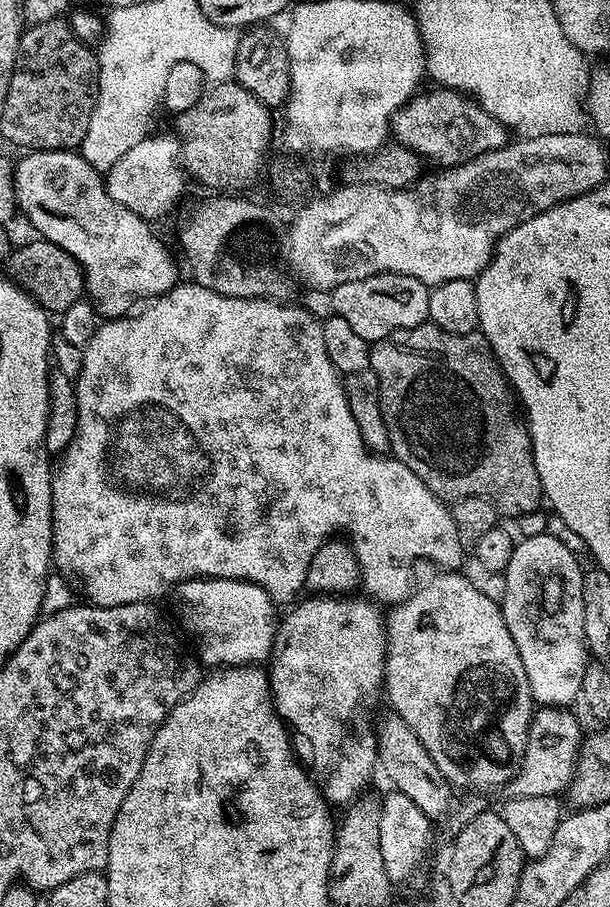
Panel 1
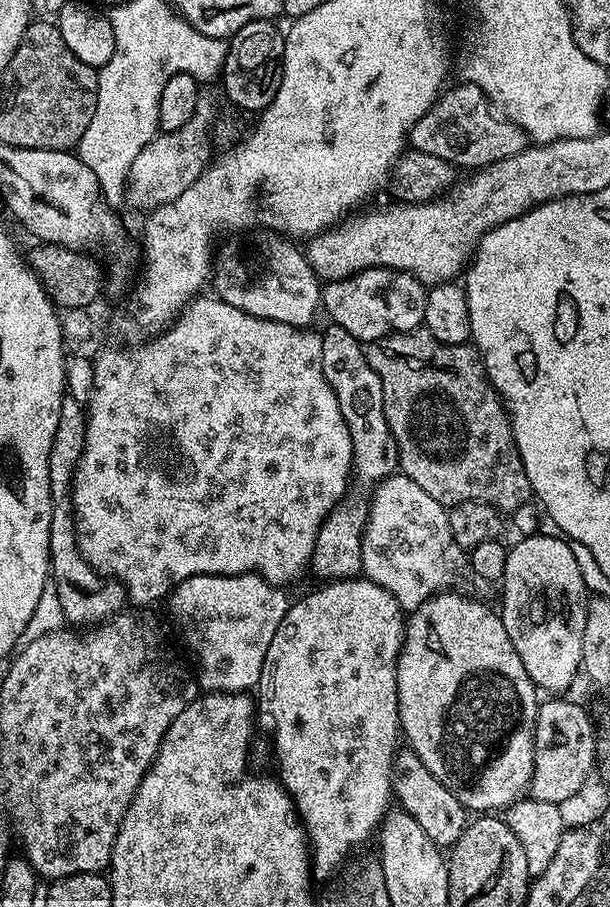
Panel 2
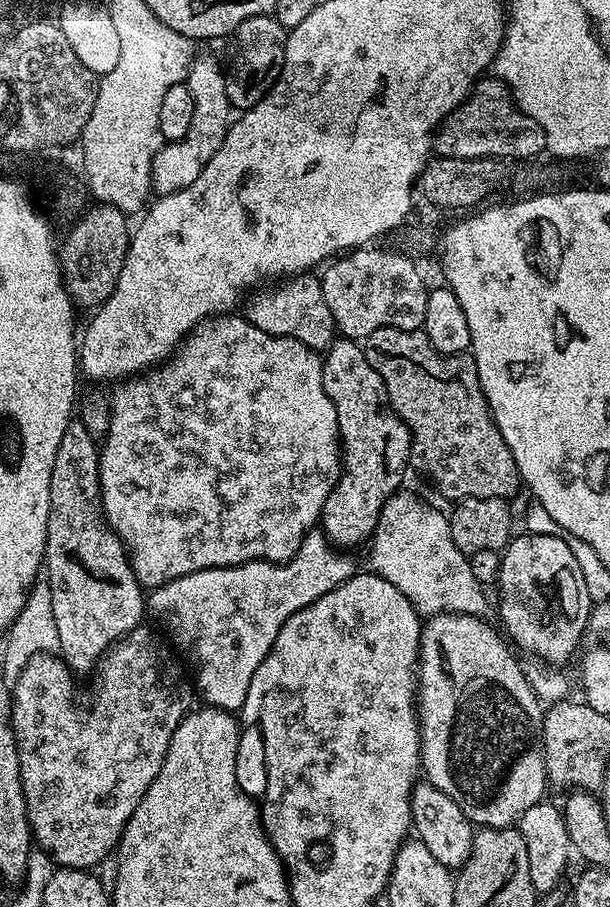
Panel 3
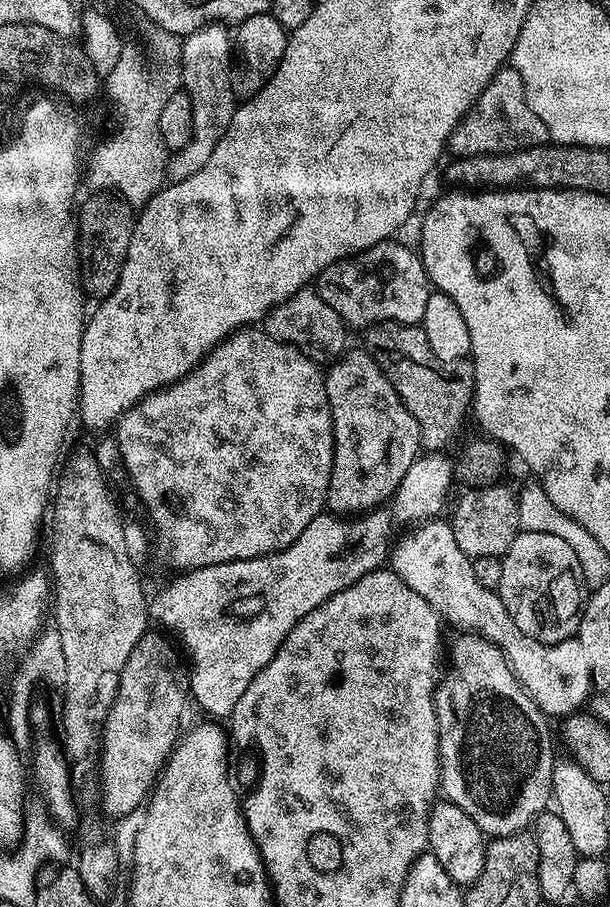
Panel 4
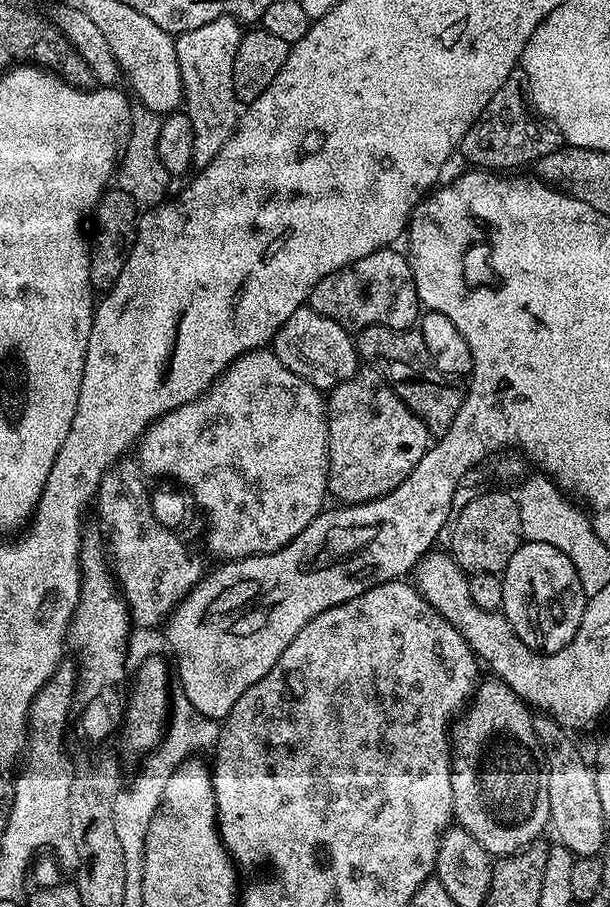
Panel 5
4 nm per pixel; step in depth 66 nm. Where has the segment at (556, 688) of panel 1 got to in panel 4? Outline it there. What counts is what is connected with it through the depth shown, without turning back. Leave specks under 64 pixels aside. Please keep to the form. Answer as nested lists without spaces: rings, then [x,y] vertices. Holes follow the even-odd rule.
[[[521,531],[514,538],[510,550],[500,560],[502,566],[502,582],[499,586],[499,594],[506,610],[510,610],[510,618],[531,640],[537,644],[560,644],[563,640],[569,640],[576,635],[580,619],[584,613],[586,603],[586,585],[582,566],[578,566],[578,557],[562,538],[554,538],[554,534],[542,534],[541,532]]]

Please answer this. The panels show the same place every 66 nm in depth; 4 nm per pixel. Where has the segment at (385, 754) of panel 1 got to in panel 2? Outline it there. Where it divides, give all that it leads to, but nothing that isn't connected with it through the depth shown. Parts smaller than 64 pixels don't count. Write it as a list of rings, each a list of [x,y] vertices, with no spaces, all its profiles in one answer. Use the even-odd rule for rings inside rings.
[[[409,748],[401,749],[396,755],[393,791],[401,809],[411,814],[432,842],[441,848],[450,848],[457,843],[468,823],[466,808]]]

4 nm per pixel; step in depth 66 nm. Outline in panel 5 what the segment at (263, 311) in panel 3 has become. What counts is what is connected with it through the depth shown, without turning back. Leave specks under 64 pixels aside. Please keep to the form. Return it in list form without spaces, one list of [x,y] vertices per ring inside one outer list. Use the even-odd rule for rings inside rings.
[[[311,306],[294,310],[294,314],[282,322],[270,348],[287,368],[294,370],[294,374],[306,378],[306,382],[321,390],[337,388],[358,371],[358,353],[353,333],[343,324],[318,314]]]

